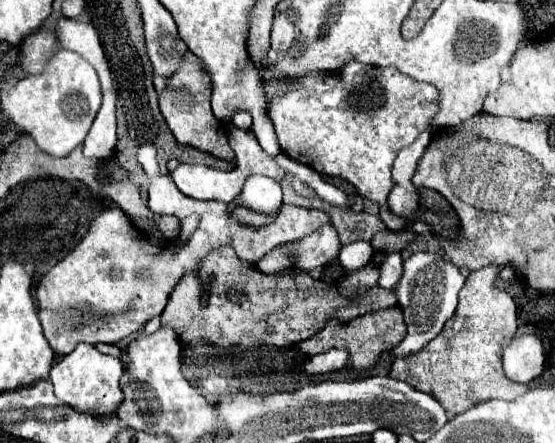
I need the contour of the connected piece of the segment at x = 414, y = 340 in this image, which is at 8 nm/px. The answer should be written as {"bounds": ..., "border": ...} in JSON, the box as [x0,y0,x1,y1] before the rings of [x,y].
{"bounds":[379,253,465,357],"border":[[[415,253],[403,263],[403,277],[401,277],[401,257],[387,257],[383,261],[383,277],[379,281],[381,287],[393,289],[399,301],[399,307],[405,315],[405,325],[407,325],[407,335],[405,339],[391,349],[393,357],[407,357],[413,355],[415,351],[421,351],[429,341],[441,333],[445,321],[455,313],[457,307],[457,295],[465,283],[465,277],[459,273],[455,265],[445,261],[439,255],[433,253]]]}

